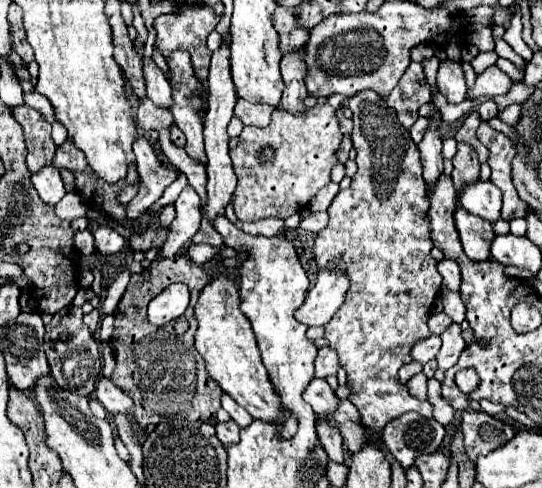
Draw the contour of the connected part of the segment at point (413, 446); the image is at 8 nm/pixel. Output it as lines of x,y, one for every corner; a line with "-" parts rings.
406,412
400,418
390,420
382,430
382,440
404,468
410,468
420,454
438,450
444,436
446,428
440,422
434,418
424,420
416,412

